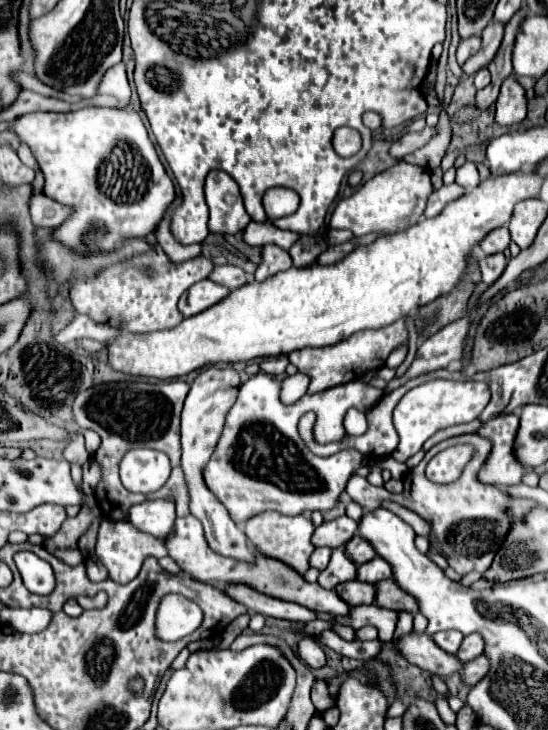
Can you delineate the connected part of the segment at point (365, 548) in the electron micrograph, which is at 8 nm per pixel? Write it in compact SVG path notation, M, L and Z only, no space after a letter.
M354 536L348 544L346 544L346 552L348 556L356 562L356 564L366 564L372 558L376 558L374 548L370 546L370 542L366 542L362 536Z

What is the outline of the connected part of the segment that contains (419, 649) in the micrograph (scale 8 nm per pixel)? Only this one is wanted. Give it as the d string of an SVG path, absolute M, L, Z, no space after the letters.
M408 634L398 644L396 650L414 666L448 678L456 672L462 672L464 664L450 652L444 652L434 644L434 640L426 634Z

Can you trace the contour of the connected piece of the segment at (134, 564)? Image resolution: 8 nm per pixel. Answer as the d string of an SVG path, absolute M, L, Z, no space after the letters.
M108 518L102 520L100 530L98 530L98 542L96 542L96 558L106 566L112 580L116 580L120 584L134 580L142 568L142 562L148 556L154 556L154 558L166 556L166 548L158 538L136 530L130 522L114 522Z

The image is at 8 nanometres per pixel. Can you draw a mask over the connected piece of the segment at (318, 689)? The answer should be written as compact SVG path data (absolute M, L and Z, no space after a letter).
M316 680L312 686L312 704L318 712L326 712L330 706L334 706L334 698L328 692L328 684L324 680Z

